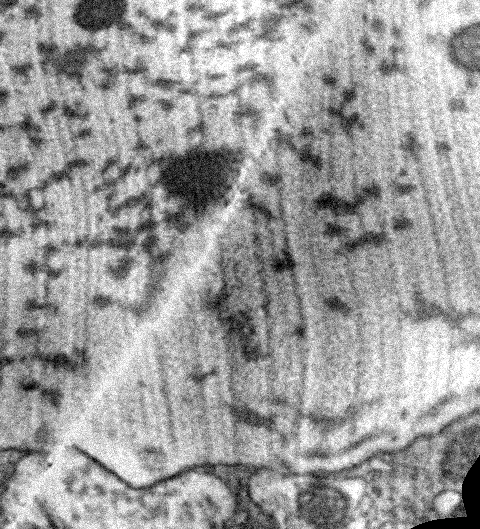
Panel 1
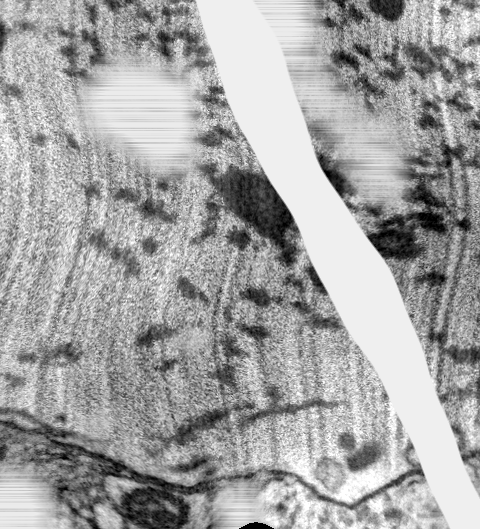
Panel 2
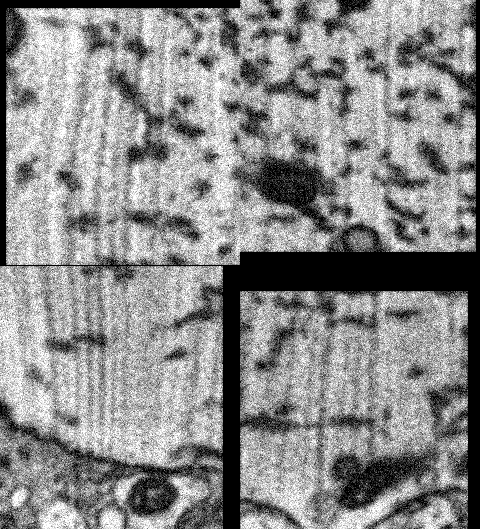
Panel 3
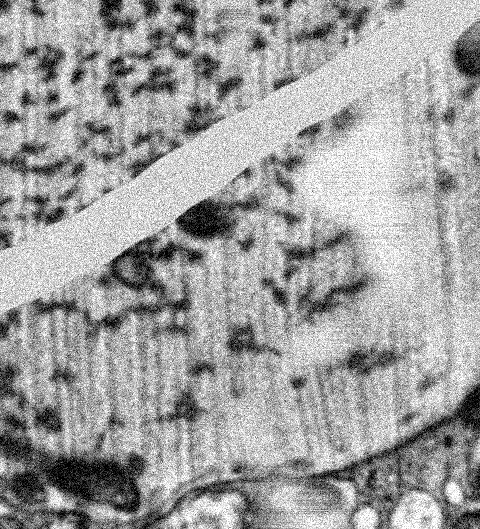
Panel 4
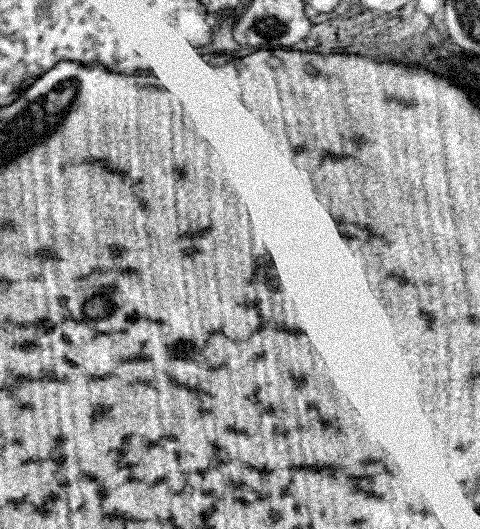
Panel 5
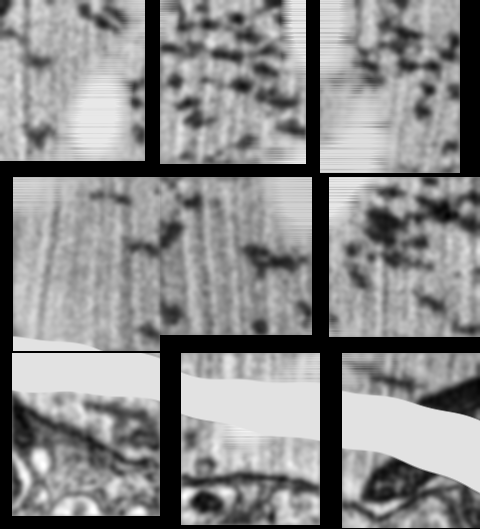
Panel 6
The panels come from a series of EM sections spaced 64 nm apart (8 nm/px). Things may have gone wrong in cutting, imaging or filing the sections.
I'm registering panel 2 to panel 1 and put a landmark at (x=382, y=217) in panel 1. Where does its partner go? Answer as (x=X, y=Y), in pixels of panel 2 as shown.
(x=106, y=221)

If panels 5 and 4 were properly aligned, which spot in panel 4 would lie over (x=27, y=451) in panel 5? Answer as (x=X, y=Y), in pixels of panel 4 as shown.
(x=15, y=109)

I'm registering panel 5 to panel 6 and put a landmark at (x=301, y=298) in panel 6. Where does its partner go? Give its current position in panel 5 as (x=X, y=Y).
(x=143, y=209)

